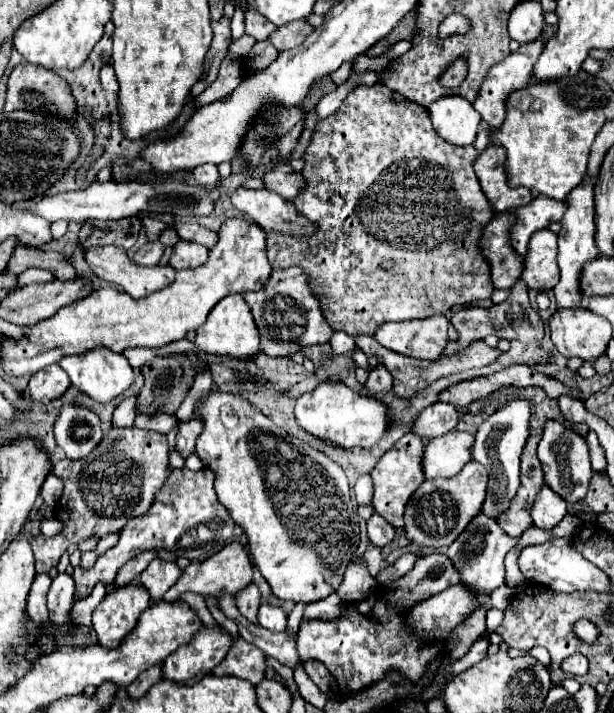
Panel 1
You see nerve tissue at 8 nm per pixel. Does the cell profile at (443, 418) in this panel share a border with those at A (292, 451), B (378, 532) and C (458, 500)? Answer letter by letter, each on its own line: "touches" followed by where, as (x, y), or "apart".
A: apart
B: apart
C: apart

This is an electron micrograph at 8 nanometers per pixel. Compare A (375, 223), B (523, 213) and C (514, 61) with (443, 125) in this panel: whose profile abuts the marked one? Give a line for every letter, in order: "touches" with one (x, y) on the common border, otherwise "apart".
A: touches (440, 135)
B: apart
C: touches (478, 112)

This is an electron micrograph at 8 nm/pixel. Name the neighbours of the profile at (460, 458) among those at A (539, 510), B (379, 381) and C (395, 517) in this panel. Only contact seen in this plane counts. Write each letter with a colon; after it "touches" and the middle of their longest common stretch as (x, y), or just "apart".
A: apart
B: apart
C: touches (420, 460)

